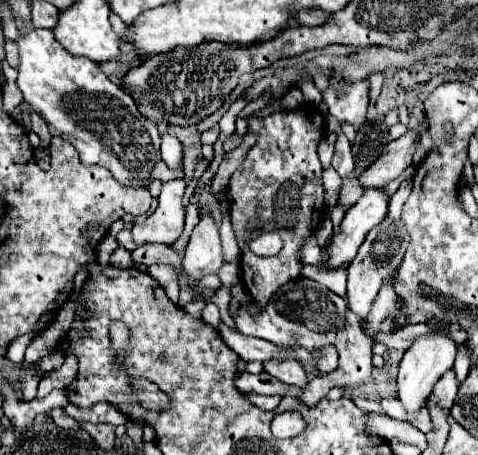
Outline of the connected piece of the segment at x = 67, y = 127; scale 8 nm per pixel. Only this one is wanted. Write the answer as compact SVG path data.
M33 30L33 32L29 32L29 34L25 34L23 38L19 36L17 40L17 46L19 46L19 54L21 54L21 66L19 66L19 78L17 78L17 86L19 86L19 90L23 92L23 98L35 108L35 112L49 124L49 126L53 126L53 128L49 128L49 132L51 132L51 136L59 136L59 138L63 138L63 140L67 140L69 144L73 144L75 146L75 150L79 152L79 158L81 158L81 162L83 164L87 164L87 166L103 166L103 168L107 168L113 176L115 176L115 180L119 182L119 184L123 184L125 188L129 188L129 186L133 186L133 184L137 184L137 186L145 186L145 188L149 188L149 180L151 180L151 172L153 172L153 168L155 168L155 164L161 160L161 152L159 152L159 148L161 148L161 134L159 134L159 130L157 130L157 124L151 124L139 110L137 110L137 106L135 106L135 102L133 102L133 98L129 96L129 92L125 92L121 86L117 86L117 84L113 84L101 70L99 70L99 66L95 64L95 62L91 62L91 60L85 60L83 56L71 56L57 40L55 40L55 36L53 36L53 30Z

